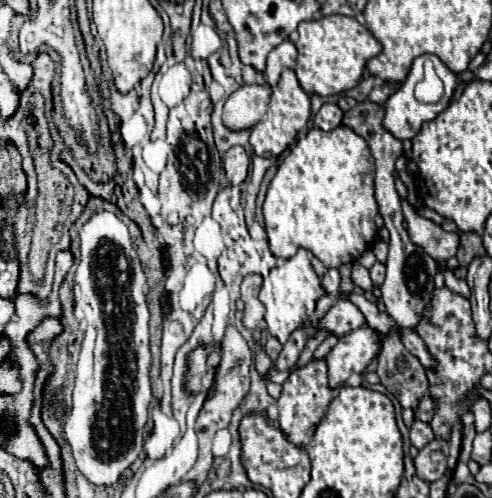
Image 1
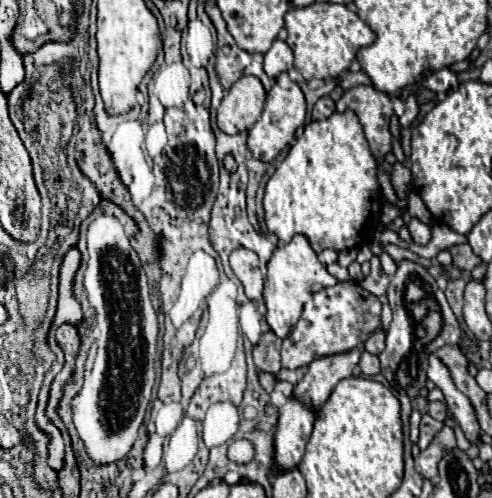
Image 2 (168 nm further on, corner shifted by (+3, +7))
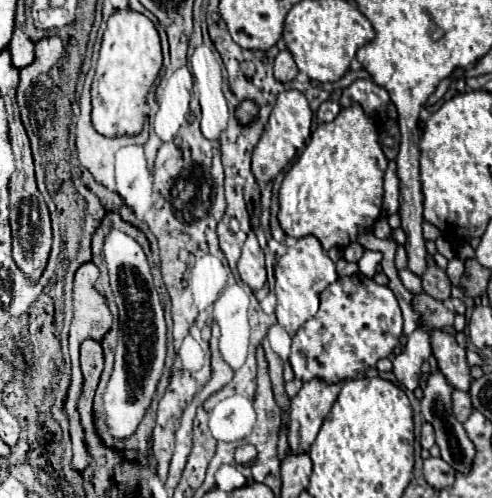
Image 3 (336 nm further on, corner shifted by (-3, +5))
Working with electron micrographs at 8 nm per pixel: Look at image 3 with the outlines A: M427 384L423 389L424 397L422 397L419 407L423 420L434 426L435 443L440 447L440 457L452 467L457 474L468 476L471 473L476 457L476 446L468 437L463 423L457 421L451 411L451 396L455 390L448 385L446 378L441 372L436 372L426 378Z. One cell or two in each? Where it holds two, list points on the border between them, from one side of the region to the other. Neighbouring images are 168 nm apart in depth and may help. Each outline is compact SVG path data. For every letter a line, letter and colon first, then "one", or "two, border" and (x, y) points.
A: one

